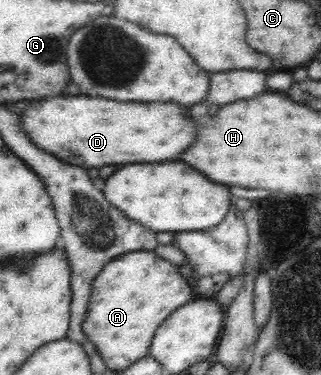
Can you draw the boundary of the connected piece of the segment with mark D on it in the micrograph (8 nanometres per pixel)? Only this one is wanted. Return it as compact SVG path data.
M50 97L26 105L20 126L38 148L68 161L70 165L84 165L101 169L104 165L124 163L163 163L178 157L196 141L196 123L188 121L186 109L176 103L122 103L100 97Z

